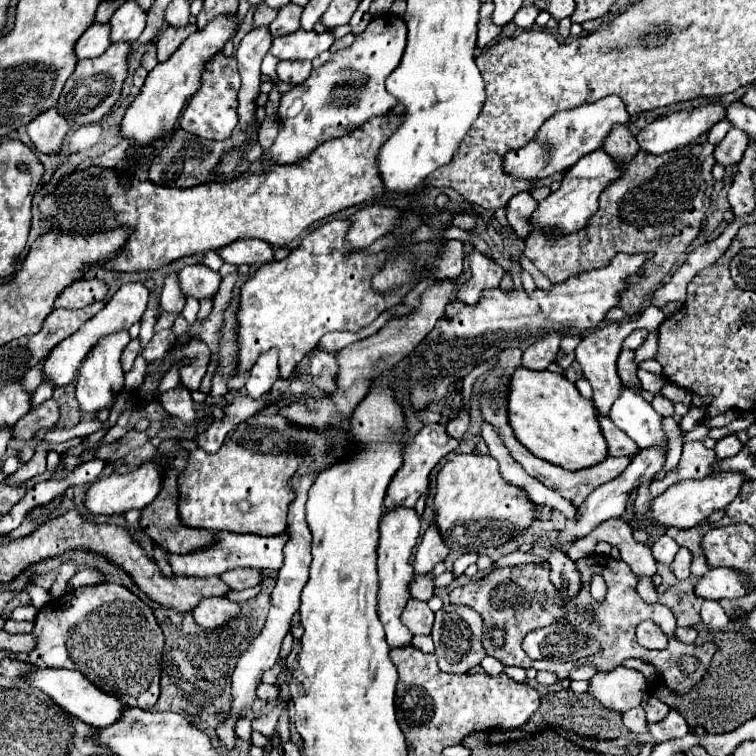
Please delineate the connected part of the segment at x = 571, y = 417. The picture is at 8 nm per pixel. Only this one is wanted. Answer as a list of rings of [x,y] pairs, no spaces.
[[[517,367],[507,393],[507,419],[513,435],[533,455],[565,469],[583,469],[607,457],[607,443],[599,429],[591,399],[583,399],[577,387],[553,371]]]

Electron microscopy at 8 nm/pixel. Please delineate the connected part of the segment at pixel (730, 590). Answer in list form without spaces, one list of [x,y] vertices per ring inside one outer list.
[[[717,567],[699,579],[699,583],[695,585],[695,593],[703,599],[737,599],[747,595],[747,581],[751,579],[741,571],[733,571],[731,567]]]

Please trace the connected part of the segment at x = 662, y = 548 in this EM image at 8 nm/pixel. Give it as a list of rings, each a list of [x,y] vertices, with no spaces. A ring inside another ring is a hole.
[[[661,535],[655,539],[655,543],[651,545],[651,551],[653,551],[653,557],[659,561],[659,563],[671,563],[675,553],[679,551],[679,545],[669,537],[669,535]]]

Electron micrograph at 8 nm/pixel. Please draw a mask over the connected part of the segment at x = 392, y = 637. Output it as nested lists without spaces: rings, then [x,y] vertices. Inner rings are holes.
[[[395,505],[393,509],[389,509],[383,517],[381,517],[381,539],[379,539],[379,561],[377,561],[377,569],[379,569],[379,619],[385,627],[385,635],[387,635],[387,643],[389,647],[405,647],[411,643],[413,635],[411,631],[401,623],[401,613],[403,607],[409,599],[409,581],[413,577],[413,567],[409,563],[411,557],[411,549],[417,545],[417,537],[419,537],[419,527],[421,527],[421,515],[405,505]]]

